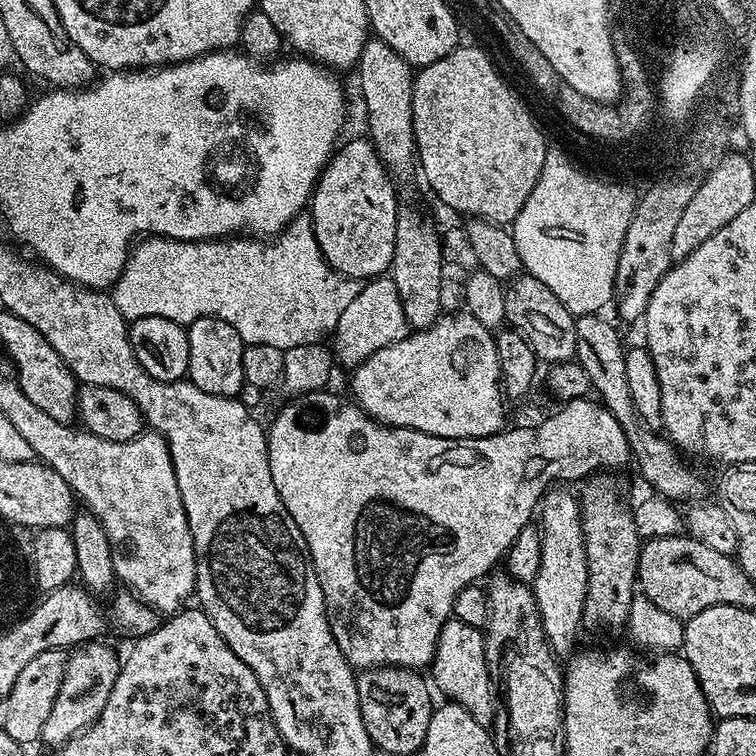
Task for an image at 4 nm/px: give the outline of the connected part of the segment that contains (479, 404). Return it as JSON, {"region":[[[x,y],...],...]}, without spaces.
{"region":[[[467,310],[442,314],[428,328],[412,330],[393,344],[383,346],[351,369],[351,399],[361,410],[389,428],[413,428],[431,436],[466,438],[492,436],[505,427],[504,404],[496,337],[493,329],[482,326]]]}

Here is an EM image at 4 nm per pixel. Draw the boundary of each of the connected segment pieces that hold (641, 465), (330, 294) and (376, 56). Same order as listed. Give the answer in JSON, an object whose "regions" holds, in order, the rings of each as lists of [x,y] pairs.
{"regions":[[[[597,313],[577,317],[575,361],[586,371],[586,376],[592,384],[591,389],[598,392],[597,397],[601,403],[614,414],[615,420],[622,426],[634,464],[636,460],[641,476],[654,488],[652,490],[672,502],[686,498],[695,499],[704,484],[703,480],[694,469],[680,460],[678,456],[680,454],[671,441],[653,432],[647,421],[639,416],[639,411],[631,401],[630,389],[627,387],[625,345],[622,346],[617,330],[604,318]]],[[[301,214],[293,217],[283,232],[268,243],[260,238],[167,240],[165,236],[149,236],[141,239],[129,251],[126,266],[112,285],[110,295],[114,306],[118,306],[129,322],[153,316],[170,318],[170,322],[187,326],[203,316],[213,316],[234,326],[245,344],[285,349],[327,341],[361,287],[361,281],[335,272],[326,262],[314,234],[311,215]]],[[[370,38],[364,43],[360,55],[360,96],[368,111],[367,139],[372,141],[380,161],[393,177],[408,176],[417,163],[416,139],[412,129],[412,81],[413,69],[386,42]]]]}

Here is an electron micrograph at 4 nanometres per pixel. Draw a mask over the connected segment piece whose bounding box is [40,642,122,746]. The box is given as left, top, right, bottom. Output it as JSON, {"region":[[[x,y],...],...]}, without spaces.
{"region":[[[85,642],[69,655],[66,670],[62,674],[62,686],[58,686],[58,698],[54,698],[54,706],[50,706],[50,715],[40,731],[43,743],[59,746],[80,735],[85,728],[91,726],[102,714],[102,706],[106,706],[106,698],[110,698],[110,690],[114,690],[114,682],[120,673],[121,657],[108,644]]]}

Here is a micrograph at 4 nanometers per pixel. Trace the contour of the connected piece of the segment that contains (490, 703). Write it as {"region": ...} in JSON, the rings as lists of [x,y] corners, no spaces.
{"region":[[[449,618],[442,626],[436,642],[436,653],[430,665],[431,683],[451,703],[462,706],[482,725],[488,726],[498,715],[498,696],[494,691],[492,673],[486,662],[486,646],[481,629],[466,626],[466,622]]]}

